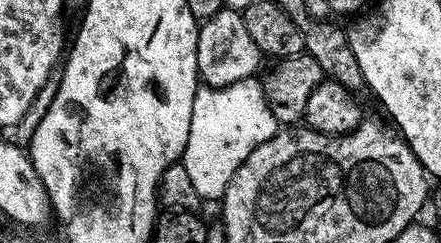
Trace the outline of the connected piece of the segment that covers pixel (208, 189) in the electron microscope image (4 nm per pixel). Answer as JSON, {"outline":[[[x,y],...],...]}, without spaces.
{"outline":[[[261,80],[237,81],[223,89],[199,88],[192,103],[192,123],[188,131],[188,143],[180,158],[180,164],[191,178],[192,187],[195,188],[198,197],[207,202],[221,200],[232,175],[242,166],[244,159],[248,159],[248,155],[252,155],[252,151],[256,151],[260,143],[272,139],[279,129],[278,121],[266,102]]]}

